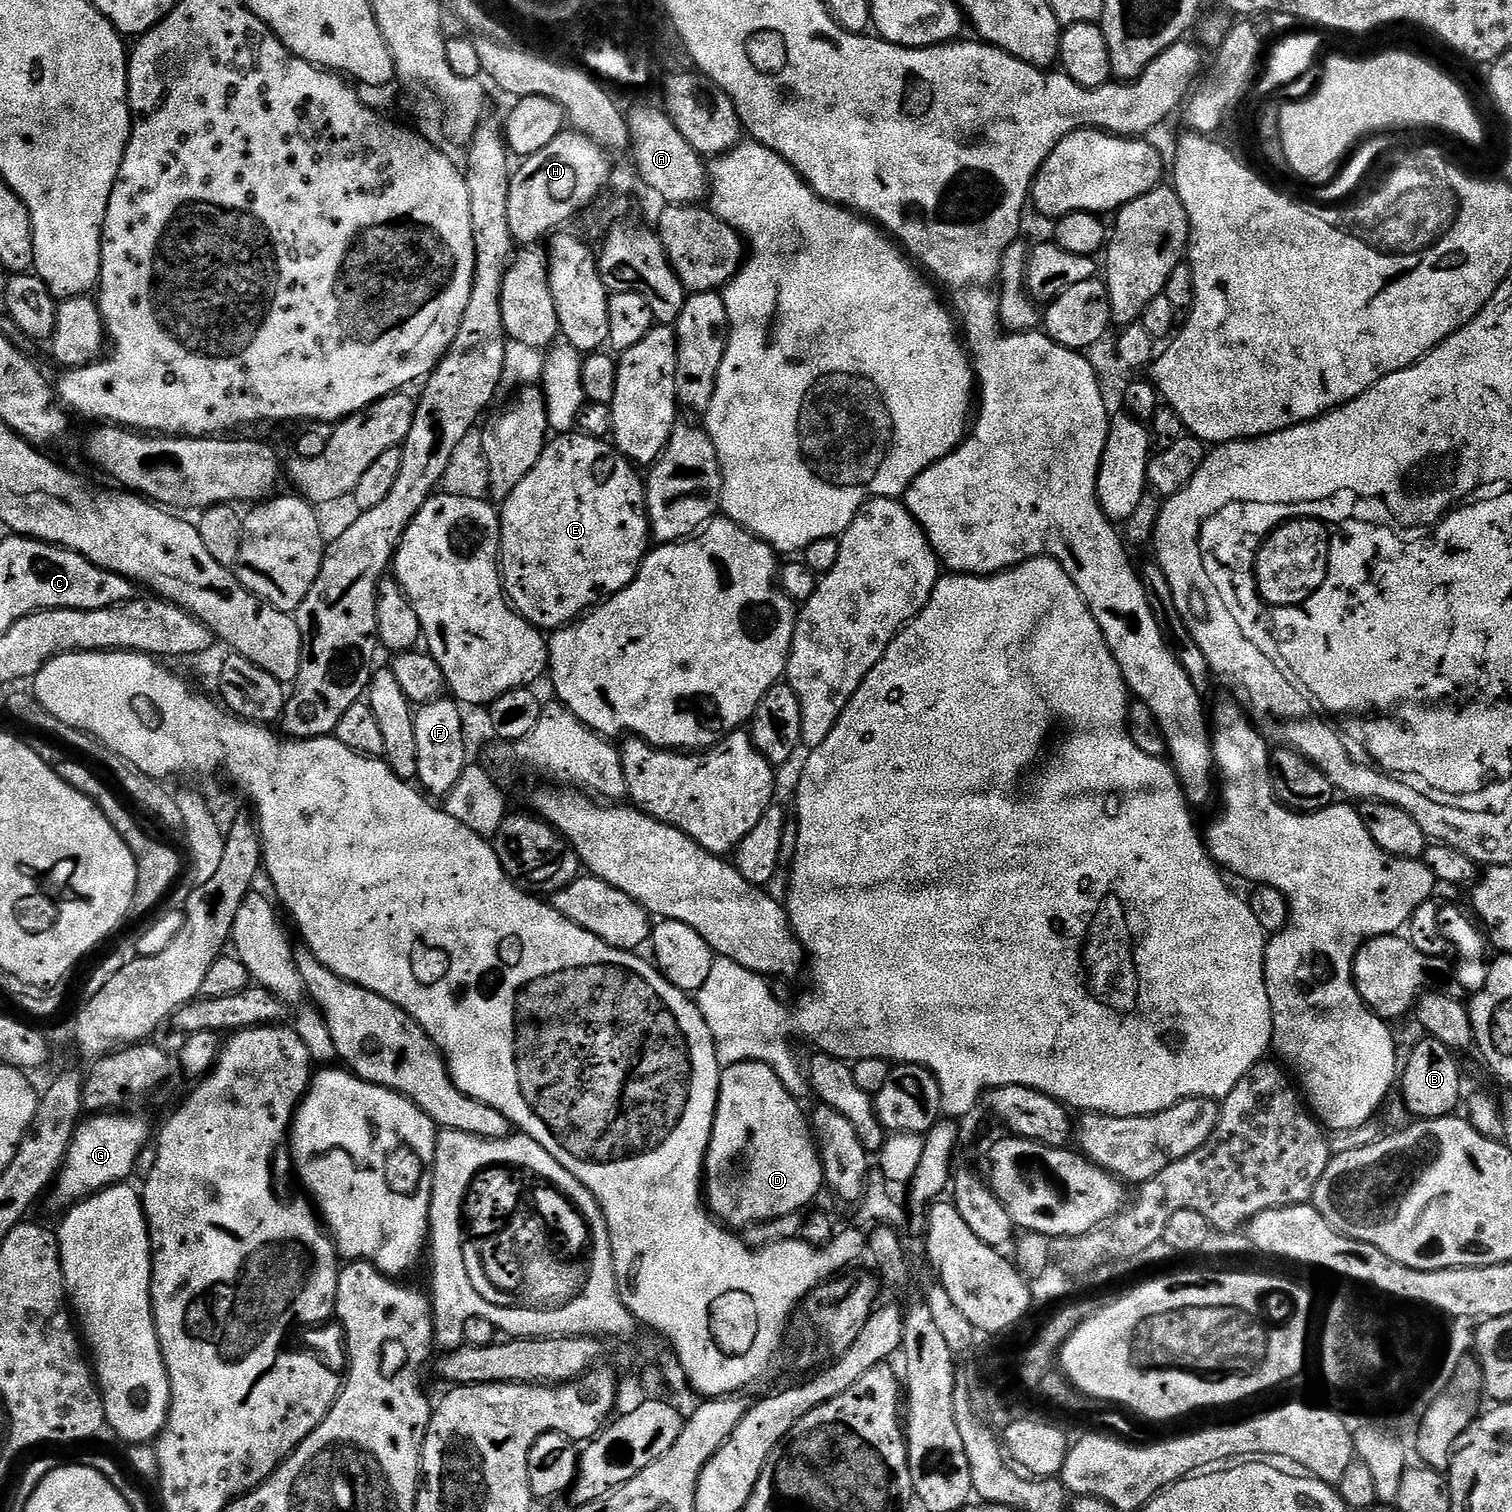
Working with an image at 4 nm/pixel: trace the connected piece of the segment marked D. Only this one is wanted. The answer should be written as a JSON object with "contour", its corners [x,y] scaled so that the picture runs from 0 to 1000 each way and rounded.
{"contour":[[[494,701],[493,704],[481,704],[476,710],[476,726],[474,729],[474,739],[471,750],[468,753],[468,763],[466,765],[466,777],[464,778],[464,793],[469,802],[476,809],[484,813],[495,812],[497,810],[503,810],[505,807],[513,807],[515,804],[521,804],[523,802],[526,802],[528,799],[534,800],[537,793],[542,788],[542,785],[546,785],[545,769],[542,767],[542,761],[537,751],[535,739],[531,735],[530,728],[522,724],[520,718],[512,710],[509,705],[501,703],[501,701]]]}

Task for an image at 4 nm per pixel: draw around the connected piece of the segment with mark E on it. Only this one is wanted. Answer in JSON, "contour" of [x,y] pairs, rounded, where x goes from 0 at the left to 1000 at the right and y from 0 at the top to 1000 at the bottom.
{"contour":[[[379,284],[375,288],[368,288],[363,290],[362,294],[358,298],[358,303],[353,306],[353,311],[343,319],[340,327],[332,332],[331,339],[331,380],[333,391],[339,400],[344,407],[347,407],[354,415],[367,417],[374,415],[384,407],[397,399],[397,397],[411,391],[422,380],[424,372],[430,364],[430,350],[429,349],[429,330],[426,328],[427,318],[422,313],[421,308],[415,304],[401,290],[390,288],[383,284]]]}

